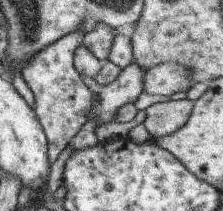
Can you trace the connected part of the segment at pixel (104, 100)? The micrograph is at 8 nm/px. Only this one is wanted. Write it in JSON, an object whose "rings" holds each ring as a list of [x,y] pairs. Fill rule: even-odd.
{"rings":[[[136,61],[123,68],[117,80],[108,86],[100,86],[95,78],[81,74],[82,80],[89,84],[95,94],[93,112],[89,118],[98,116],[100,123],[97,126],[105,122],[116,121],[118,110],[122,106],[136,102],[140,94],[145,92],[146,75],[147,71]]]}

